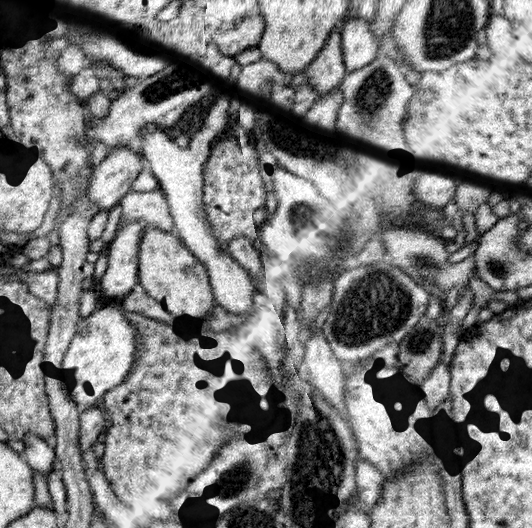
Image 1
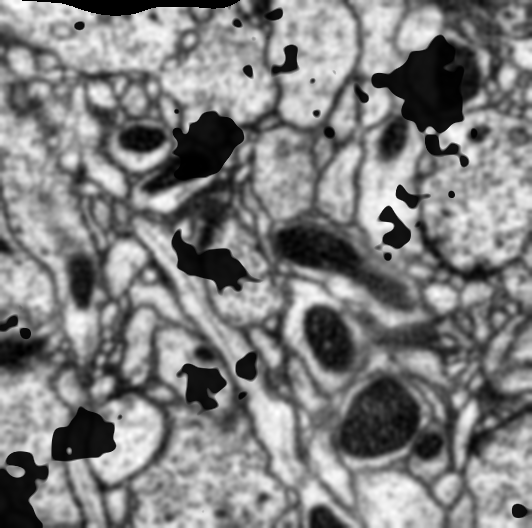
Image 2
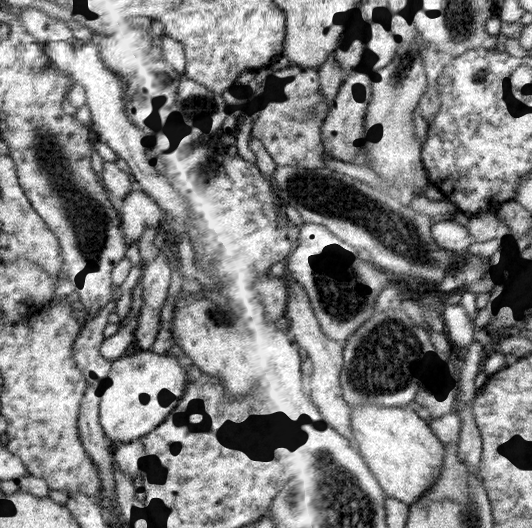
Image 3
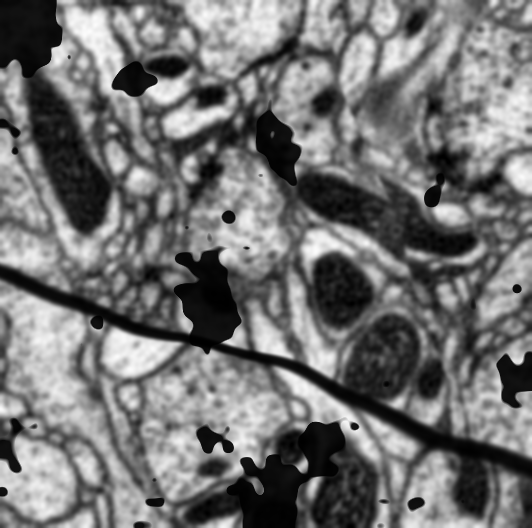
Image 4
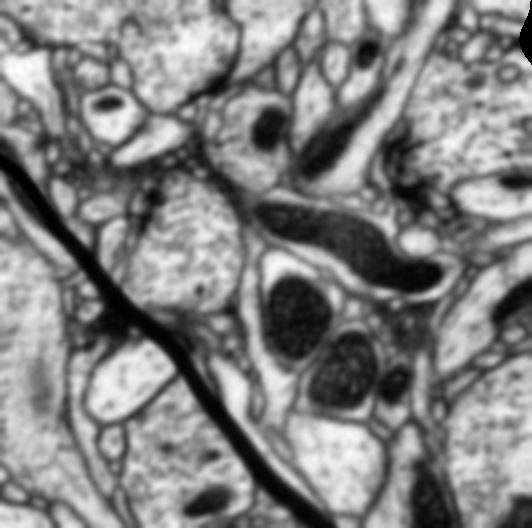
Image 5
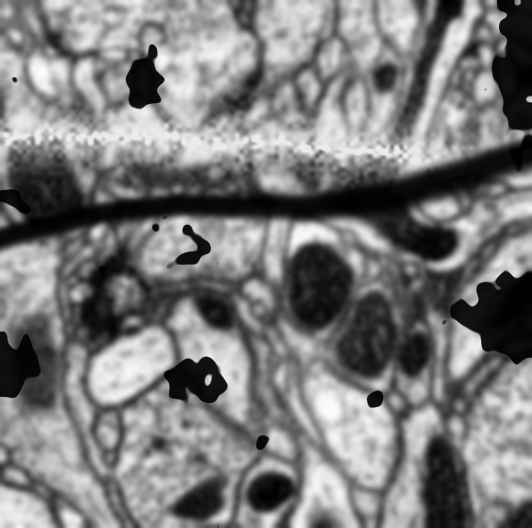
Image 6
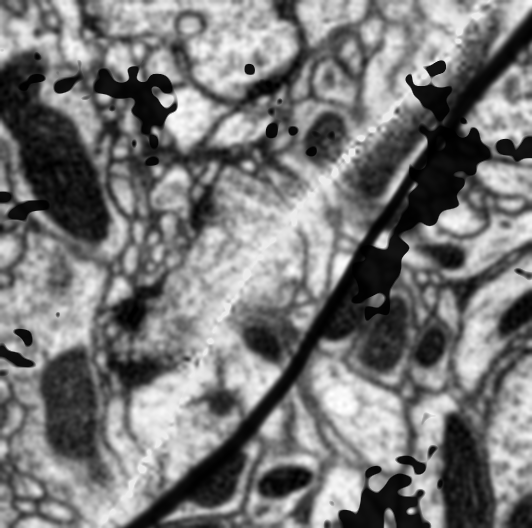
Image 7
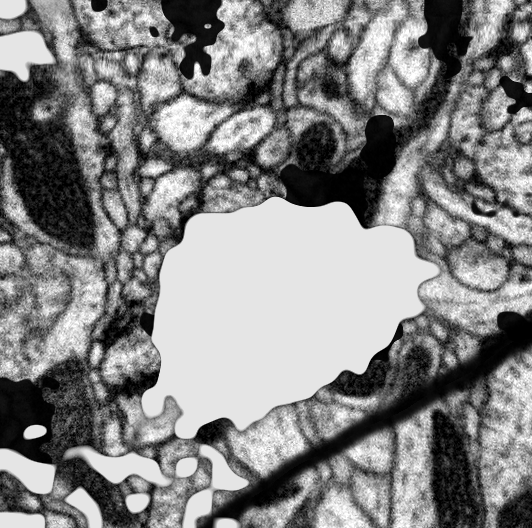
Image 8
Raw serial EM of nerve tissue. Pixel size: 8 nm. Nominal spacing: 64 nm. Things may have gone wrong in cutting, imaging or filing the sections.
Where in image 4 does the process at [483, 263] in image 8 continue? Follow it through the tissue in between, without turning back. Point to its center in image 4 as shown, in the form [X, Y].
[452, 215]

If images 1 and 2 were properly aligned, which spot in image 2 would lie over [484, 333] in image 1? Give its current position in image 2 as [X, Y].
[493, 439]

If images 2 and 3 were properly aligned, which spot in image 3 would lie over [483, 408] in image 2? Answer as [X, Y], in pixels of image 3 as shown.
[488, 349]

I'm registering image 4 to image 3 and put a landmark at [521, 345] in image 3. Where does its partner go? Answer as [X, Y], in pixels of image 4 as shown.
[511, 324]

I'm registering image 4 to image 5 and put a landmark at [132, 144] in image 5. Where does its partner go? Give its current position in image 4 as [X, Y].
[190, 110]

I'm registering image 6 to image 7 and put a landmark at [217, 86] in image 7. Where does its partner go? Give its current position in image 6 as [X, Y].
[176, 100]

